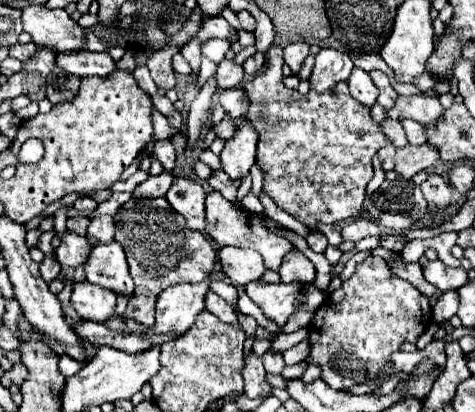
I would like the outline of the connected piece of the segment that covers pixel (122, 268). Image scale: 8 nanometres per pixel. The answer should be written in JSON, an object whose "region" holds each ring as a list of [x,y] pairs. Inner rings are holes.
{"region":[[[117,241],[93,247],[85,263],[85,273],[87,273],[89,283],[123,293],[125,297],[131,297],[135,289],[133,279],[127,269],[123,247]]]}

